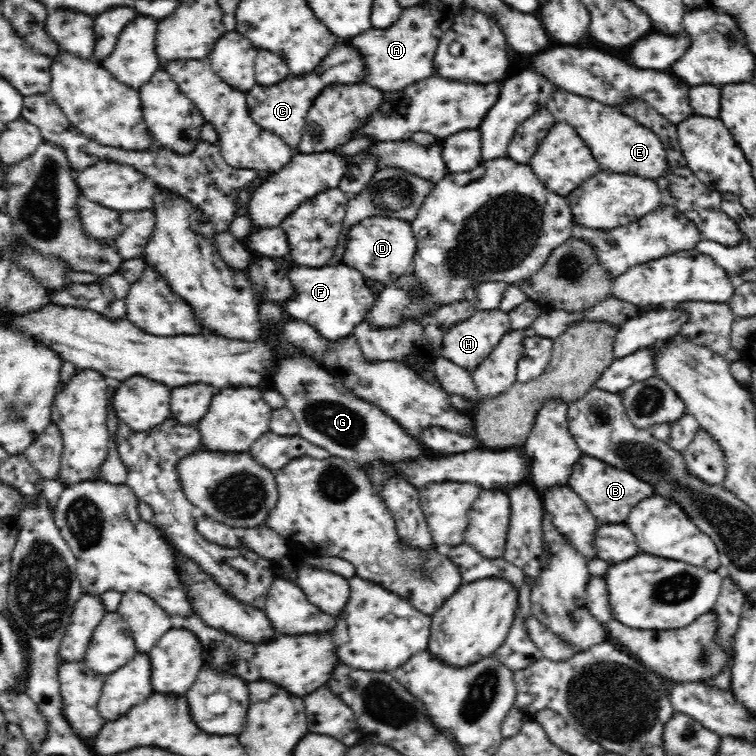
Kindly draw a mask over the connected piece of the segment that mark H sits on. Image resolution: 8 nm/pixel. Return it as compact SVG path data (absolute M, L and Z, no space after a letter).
M502 310L477 311L470 320L453 326L443 340L441 356L464 368L470 374L482 364L482 361L493 351L499 340L511 329L509 314Z

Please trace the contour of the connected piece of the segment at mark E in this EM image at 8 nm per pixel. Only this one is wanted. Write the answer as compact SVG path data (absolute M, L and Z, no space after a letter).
M554 87L547 107L556 120L566 121L576 129L598 161L601 171L635 175L651 180L662 177L668 170L665 145L654 131L638 123L633 117L588 97Z

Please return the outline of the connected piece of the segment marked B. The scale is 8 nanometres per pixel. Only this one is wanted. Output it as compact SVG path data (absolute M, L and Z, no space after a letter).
M583 455L572 467L568 482L588 505L599 523L624 523L634 505L654 495L654 488L637 476L616 468L606 461Z

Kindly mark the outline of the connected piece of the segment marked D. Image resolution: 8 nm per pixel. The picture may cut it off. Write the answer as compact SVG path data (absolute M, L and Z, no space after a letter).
M374 216L355 224L348 234L348 248L343 264L359 270L366 279L377 280L384 285L393 285L400 276L413 270L418 241L411 224L396 216Z

